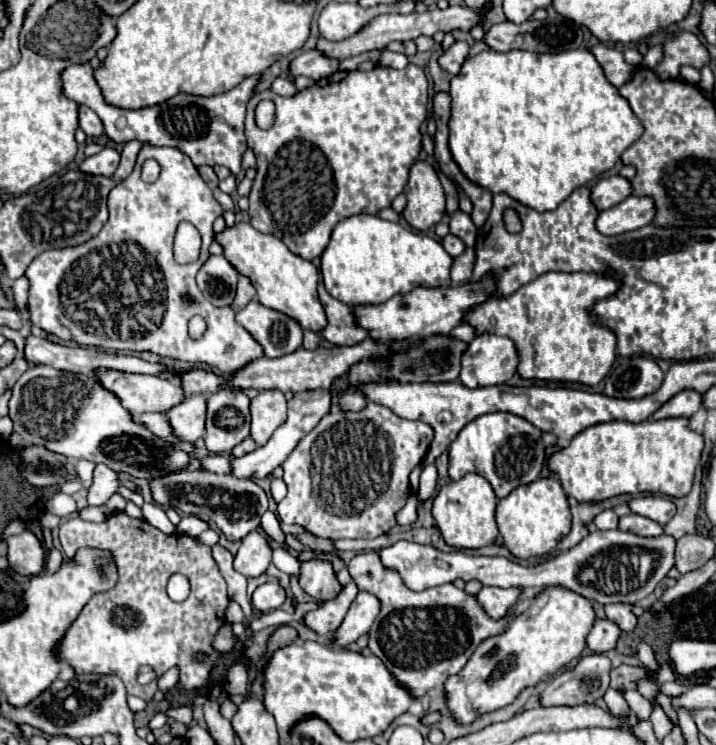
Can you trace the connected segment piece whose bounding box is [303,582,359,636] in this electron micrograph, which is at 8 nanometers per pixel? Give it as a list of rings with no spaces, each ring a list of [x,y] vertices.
[[[349,582],[347,586],[343,586],[343,590],[329,602],[325,602],[319,610],[313,610],[313,612],[307,612],[303,622],[309,630],[321,634],[321,636],[331,636],[339,624],[343,622],[345,614],[347,614],[347,608],[351,606],[351,602],[355,600],[357,596],[357,586],[353,582]]]

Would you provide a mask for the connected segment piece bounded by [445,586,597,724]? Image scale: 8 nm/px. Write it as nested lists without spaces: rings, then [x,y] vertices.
[[[551,586],[539,592],[529,608],[509,622],[505,632],[483,640],[465,668],[445,682],[447,704],[453,716],[463,724],[473,722],[483,712],[511,704],[523,688],[535,686],[545,674],[555,674],[561,666],[577,660],[595,620],[593,604],[581,594],[563,590],[563,586]]]

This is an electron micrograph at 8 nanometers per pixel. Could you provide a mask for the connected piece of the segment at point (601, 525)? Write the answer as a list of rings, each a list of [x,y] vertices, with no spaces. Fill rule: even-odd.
[[[605,510],[595,518],[595,526],[599,530],[615,530],[619,526],[619,516],[613,510]]]

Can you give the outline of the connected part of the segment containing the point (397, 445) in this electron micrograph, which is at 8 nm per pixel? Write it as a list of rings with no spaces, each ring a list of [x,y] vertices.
[[[369,402],[367,408],[359,410],[359,412],[341,412],[341,410],[333,410],[329,412],[327,416],[321,418],[321,422],[305,436],[299,440],[299,444],[295,446],[295,450],[289,454],[289,458],[283,462],[283,480],[287,484],[287,496],[279,502],[279,520],[285,522],[285,524],[297,524],[297,526],[303,526],[307,532],[311,532],[313,536],[317,538],[327,538],[327,540],[341,540],[341,538],[377,538],[385,532],[389,532],[393,526],[397,526],[397,520],[395,520],[395,514],[405,506],[407,498],[409,498],[409,474],[413,468],[417,468],[427,450],[429,450],[429,444],[433,440],[433,430],[431,426],[427,426],[425,422],[421,420],[403,420],[399,416],[395,416],[389,408],[385,406],[379,406],[375,402]]]

